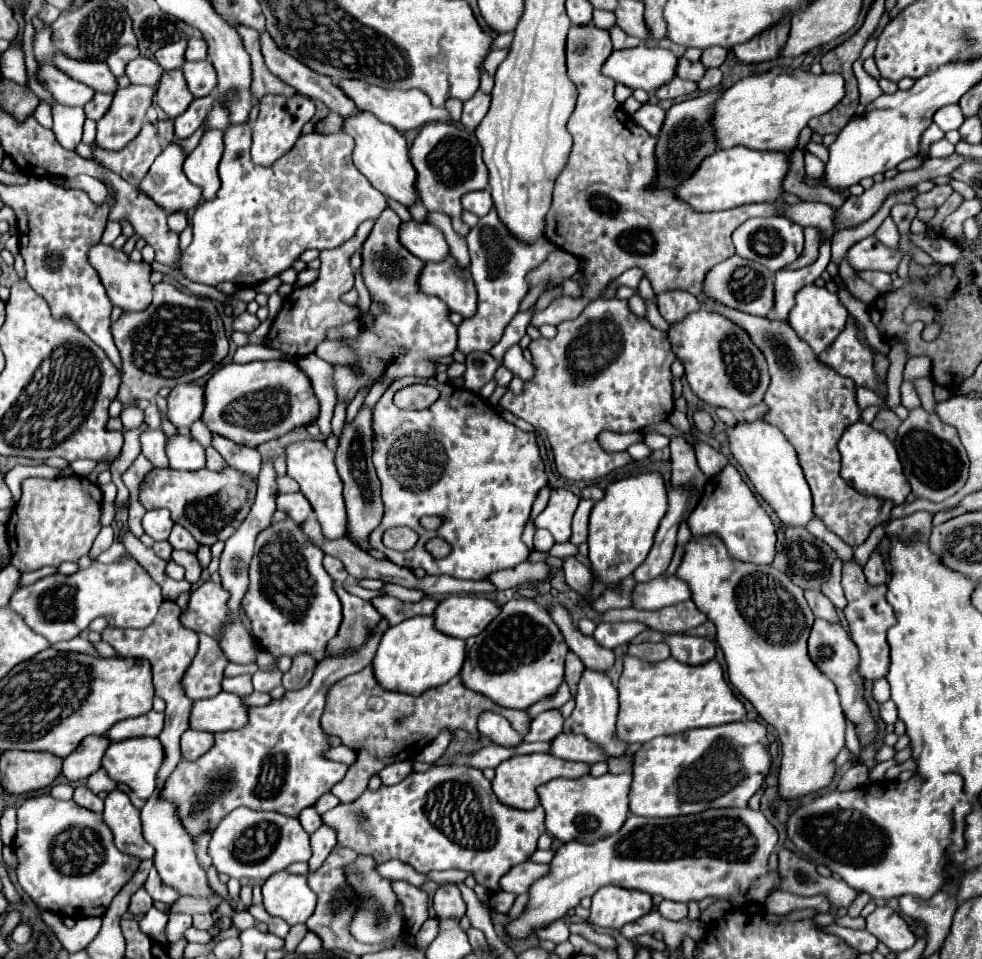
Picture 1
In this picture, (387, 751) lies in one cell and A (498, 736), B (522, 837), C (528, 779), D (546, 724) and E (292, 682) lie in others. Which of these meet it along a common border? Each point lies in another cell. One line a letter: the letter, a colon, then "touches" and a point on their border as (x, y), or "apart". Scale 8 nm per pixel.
A: touches (502, 716)
B: touches (355, 799)
C: apart
D: touches (528, 729)
E: apart

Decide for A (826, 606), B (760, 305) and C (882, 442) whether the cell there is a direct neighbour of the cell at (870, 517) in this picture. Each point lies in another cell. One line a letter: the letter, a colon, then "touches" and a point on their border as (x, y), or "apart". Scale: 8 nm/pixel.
A: apart
B: touches (733, 308)
C: touches (844, 478)

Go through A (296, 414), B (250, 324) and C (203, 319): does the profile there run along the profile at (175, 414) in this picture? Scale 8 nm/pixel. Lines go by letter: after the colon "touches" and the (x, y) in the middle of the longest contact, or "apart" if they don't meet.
A: touches (203, 403)
B: apart
C: touches (181, 384)

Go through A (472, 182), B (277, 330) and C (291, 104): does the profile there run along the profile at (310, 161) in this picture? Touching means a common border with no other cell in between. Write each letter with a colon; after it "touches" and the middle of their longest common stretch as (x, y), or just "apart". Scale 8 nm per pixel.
A: apart
B: touches (349, 238)
C: touches (276, 159)

